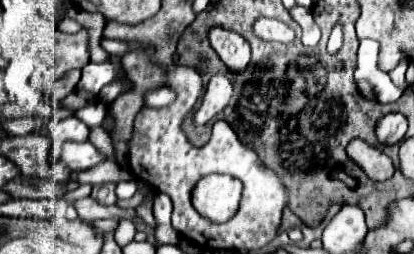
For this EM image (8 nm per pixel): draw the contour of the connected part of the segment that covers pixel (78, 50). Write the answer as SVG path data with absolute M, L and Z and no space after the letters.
M87 30L77 34L59 34L57 36L57 68L67 72L71 68L83 68L89 62Z

